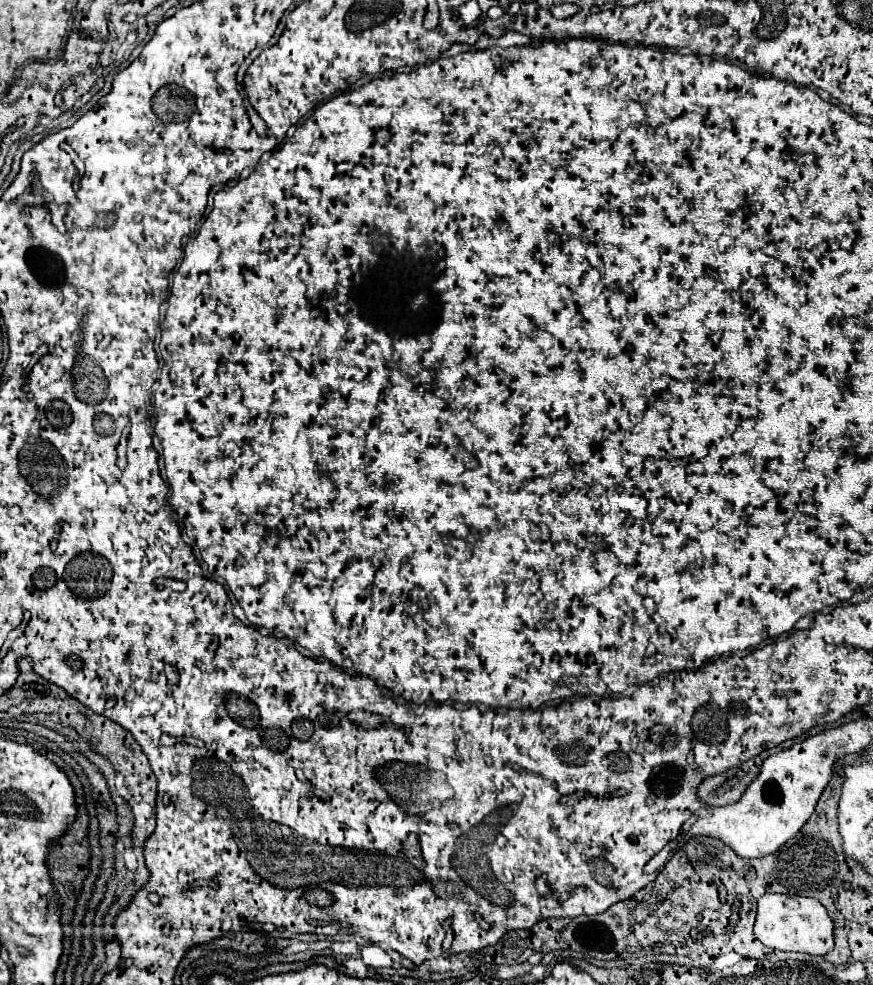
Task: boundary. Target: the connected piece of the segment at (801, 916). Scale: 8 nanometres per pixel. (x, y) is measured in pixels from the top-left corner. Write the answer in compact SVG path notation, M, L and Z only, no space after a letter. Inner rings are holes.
M765 893L757 899L755 937L771 949L825 955L833 949L833 921L827 915L827 909L817 899L809 899L809 897L801 897L801 895ZM789 915L793 915L793 917L787 919Z

